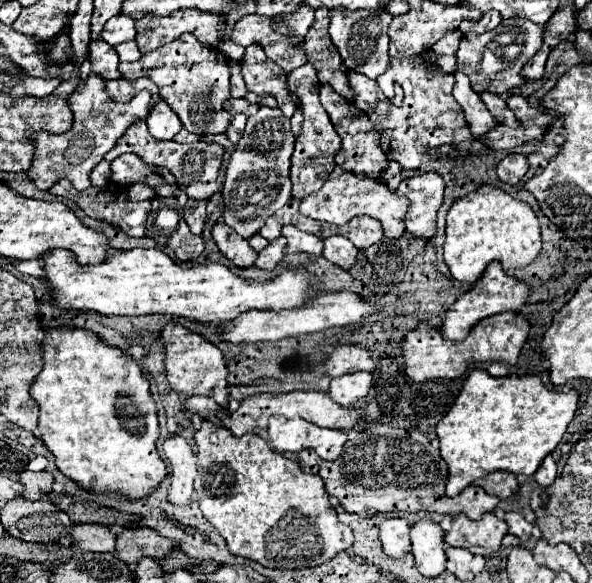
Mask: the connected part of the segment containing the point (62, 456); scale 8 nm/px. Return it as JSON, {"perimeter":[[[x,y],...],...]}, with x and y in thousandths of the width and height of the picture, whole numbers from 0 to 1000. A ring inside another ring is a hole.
{"perimeter":[[[100,561],[100,568],[76,568],[76,581],[73,581],[73,633],[69,640],[59,647],[56,660],[52,660],[52,681],[63,688],[66,695],[66,732],[63,743],[69,750],[69,756],[76,760],[76,767],[93,780],[96,787],[96,804],[113,815],[117,822],[130,825],[140,839],[150,842],[201,842],[208,849],[215,849],[218,856],[238,856],[245,849],[252,849],[255,842],[262,842],[262,835],[275,825],[275,818],[282,815],[279,794],[265,777],[265,750],[269,750],[269,726],[265,726],[265,698],[262,698],[262,684],[252,671],[252,650],[242,643],[238,630],[228,623],[228,616],[211,605],[201,595],[188,595],[181,585],[174,585],[164,571],[147,568],[147,564],[133,564],[133,561]]]}

